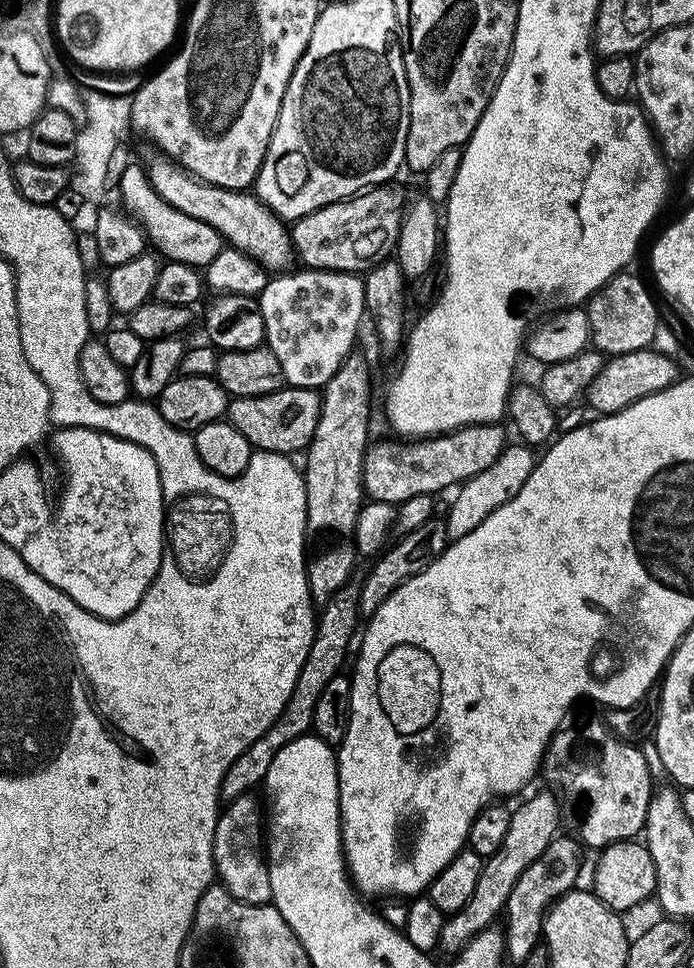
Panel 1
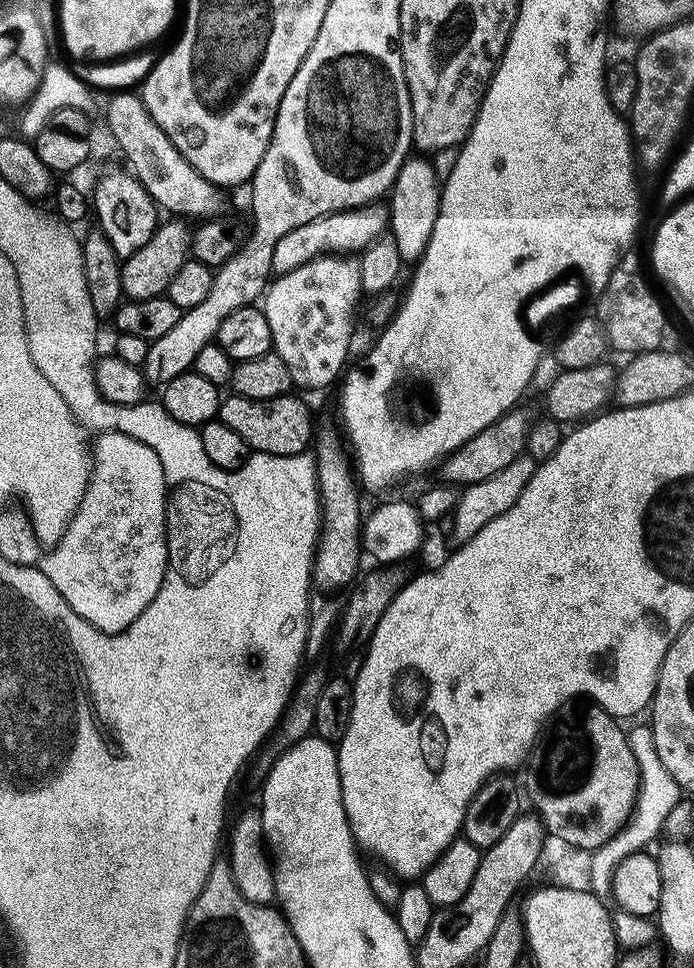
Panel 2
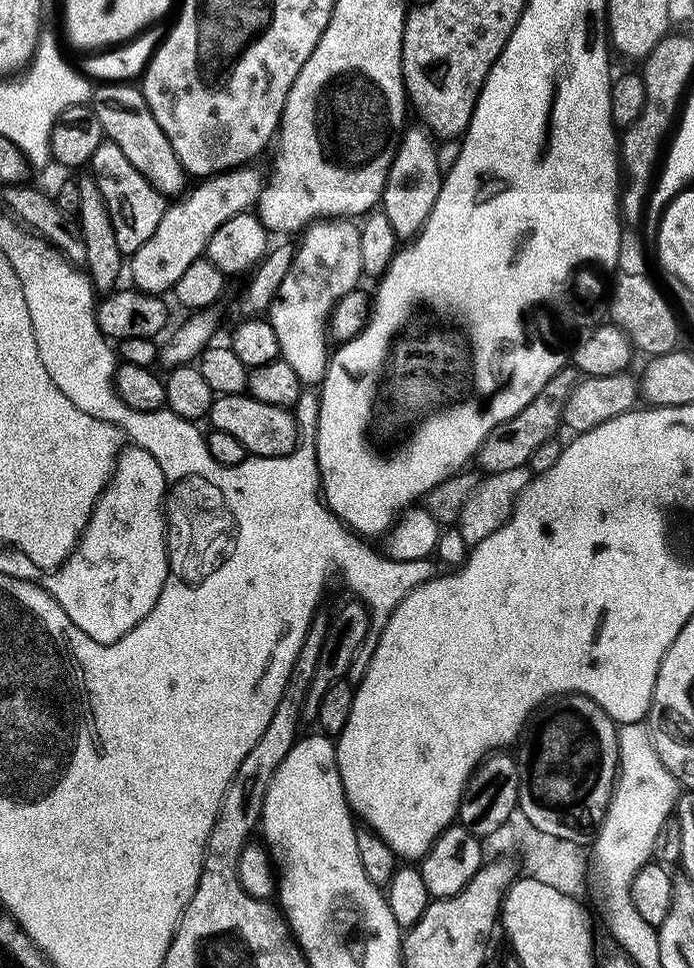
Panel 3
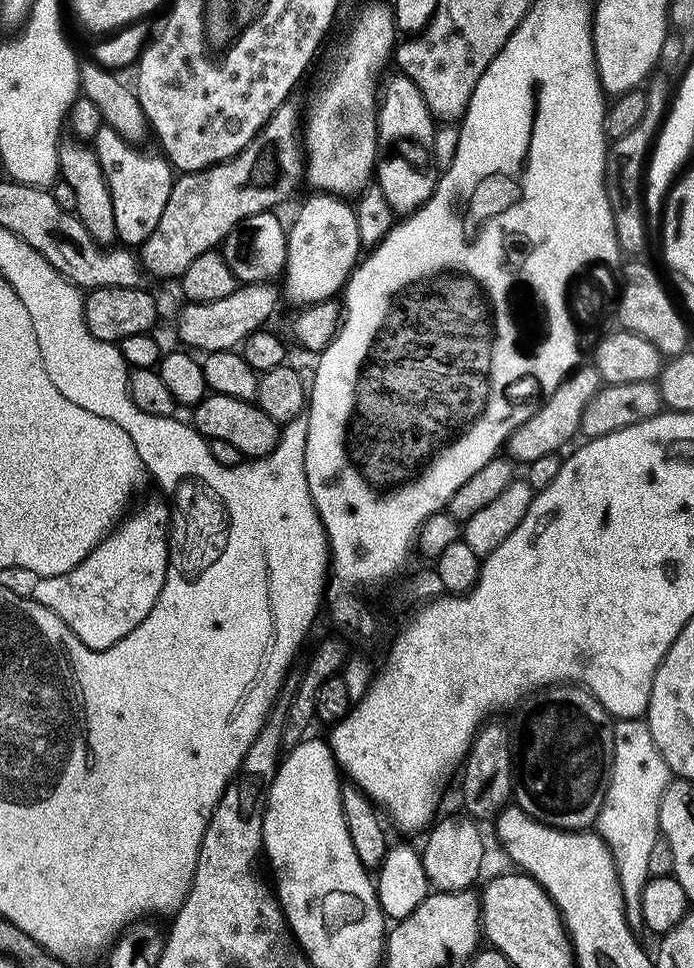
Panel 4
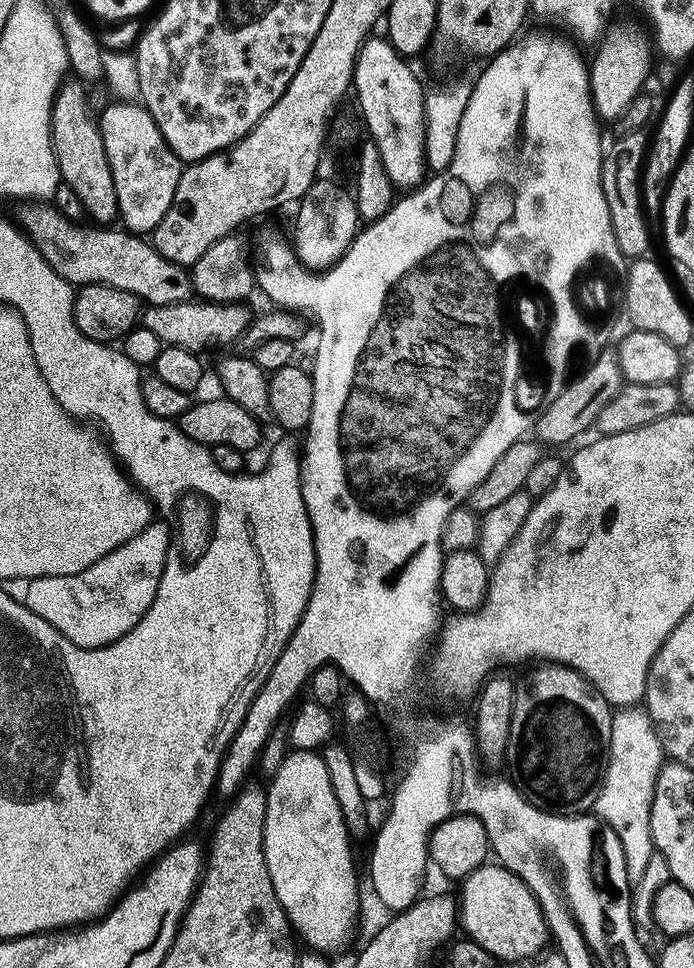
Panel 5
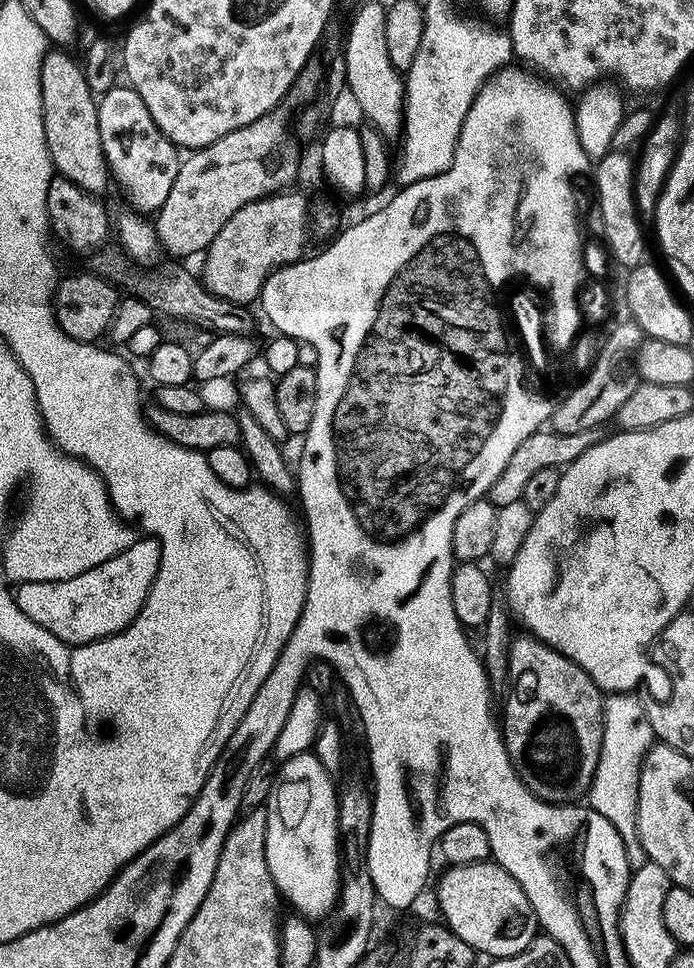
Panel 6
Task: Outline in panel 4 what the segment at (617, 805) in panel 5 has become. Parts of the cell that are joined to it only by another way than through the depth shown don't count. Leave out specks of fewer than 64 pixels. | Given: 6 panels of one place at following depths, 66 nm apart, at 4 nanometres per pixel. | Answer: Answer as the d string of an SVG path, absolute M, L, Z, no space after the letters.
M617 719L612 725L612 766L604 790L604 805L594 828L616 860L624 913L629 922L642 921L642 890L650 879L648 867L660 830L660 799L669 783L668 764L658 746L654 746L647 719Z

